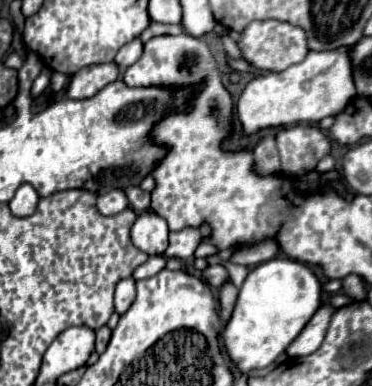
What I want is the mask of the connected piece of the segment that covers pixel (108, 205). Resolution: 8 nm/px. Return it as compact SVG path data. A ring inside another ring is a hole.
M113 190L113 192L107 192L105 196L99 196L99 198L97 198L97 210L99 210L103 216L119 214L119 212L125 210L127 206L129 206L129 200L127 200L127 196L125 196L121 190Z

